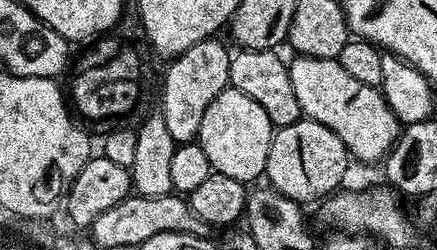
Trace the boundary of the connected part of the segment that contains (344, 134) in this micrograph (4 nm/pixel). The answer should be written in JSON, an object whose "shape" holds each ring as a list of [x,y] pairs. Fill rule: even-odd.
{"shape":[[[295,55],[292,58],[287,70],[289,79],[293,79],[293,92],[297,95],[297,103],[301,103],[303,117],[329,127],[329,131],[333,131],[333,135],[337,135],[337,139],[345,143],[348,154],[354,160],[356,157],[359,161],[382,162],[388,151],[395,146],[395,141],[401,132],[401,122],[397,119],[397,115],[393,115],[382,92],[373,87],[365,87],[365,83],[357,83],[357,79],[353,79],[353,75],[346,73],[345,67],[341,67],[337,59],[317,59],[302,55]]]}

